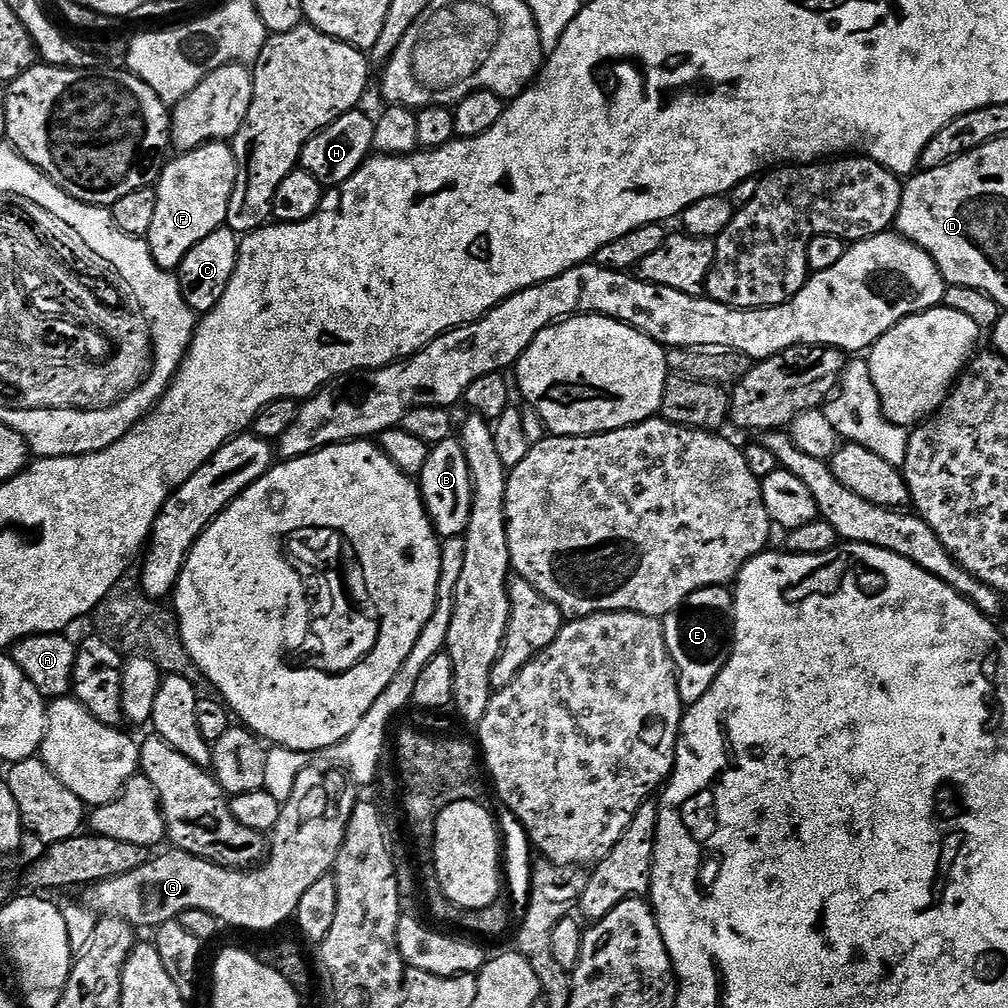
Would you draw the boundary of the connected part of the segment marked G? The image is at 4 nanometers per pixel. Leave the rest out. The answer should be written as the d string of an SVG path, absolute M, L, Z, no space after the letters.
M309 766L302 770L302 774L298 774L294 790L290 790L290 798L281 807L278 826L274 826L270 833L270 851L259 866L247 870L223 868L221 864L203 860L189 852L171 850L162 853L157 860L156 857L149 859L148 863L130 874L122 874L95 885L91 889L91 907L105 917L125 920L137 930L155 930L177 919L186 910L206 910L225 925L233 924L248 932L268 932L287 920L289 923L296 915L298 902L302 902L302 894L306 894L306 890L310 890L318 878L329 875L335 869L352 811L358 802L353 781L343 771L331 771L323 772L320 768Z

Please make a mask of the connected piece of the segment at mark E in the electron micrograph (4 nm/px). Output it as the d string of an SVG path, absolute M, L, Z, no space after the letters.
M727 587L700 588L694 594L686 597L670 615L663 617L662 623L664 625L666 646L670 650L670 658L674 658L674 662L676 663L680 701L685 706L698 703L702 698L702 694L706 694L706 690L710 690L710 686L714 686L718 674L726 666L728 655L732 653L733 603L733 593Z

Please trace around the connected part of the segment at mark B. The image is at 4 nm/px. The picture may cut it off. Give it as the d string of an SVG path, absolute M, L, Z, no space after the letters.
M459 439L431 445L426 466L422 466L422 474L418 477L420 496L424 500L424 509L432 520L436 535L449 540L455 536L463 536L468 530L472 513L472 475L464 447Z

